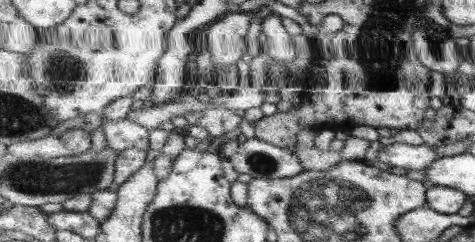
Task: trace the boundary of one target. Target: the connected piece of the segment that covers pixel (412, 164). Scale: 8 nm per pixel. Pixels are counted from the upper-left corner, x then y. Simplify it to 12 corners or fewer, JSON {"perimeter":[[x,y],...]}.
{"perimeter":[[393,142],[378,160],[399,169],[426,170],[437,155],[431,145]]}

